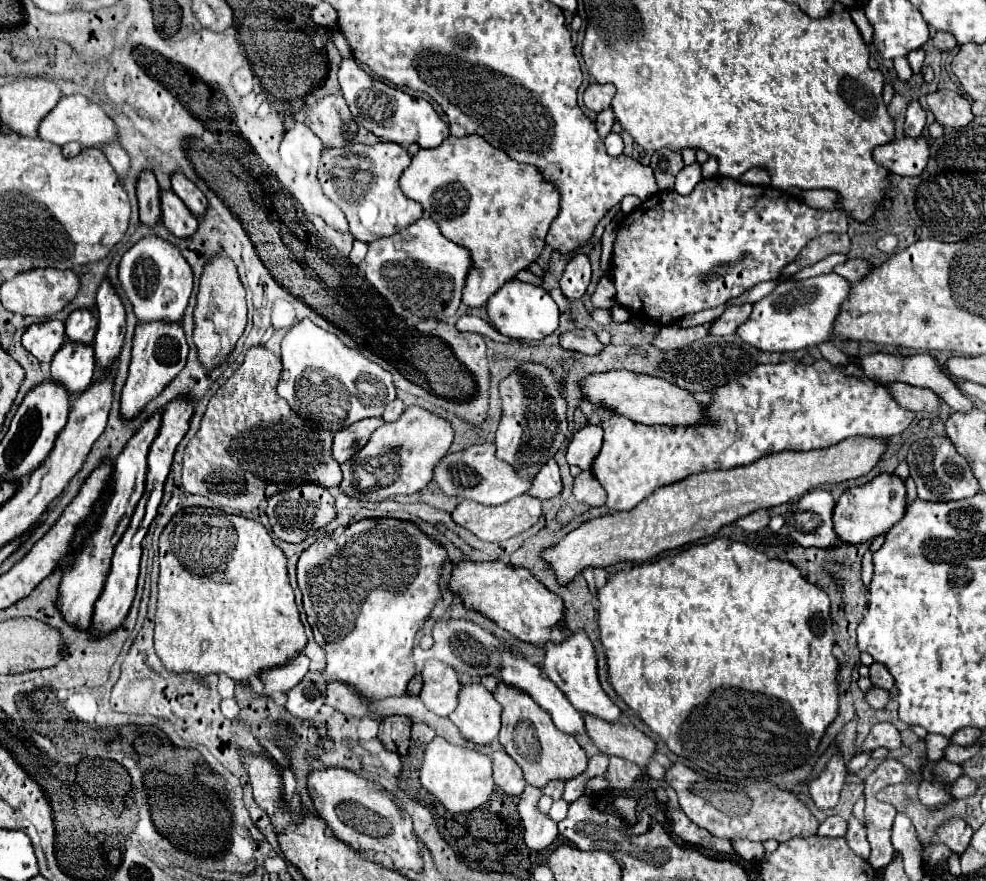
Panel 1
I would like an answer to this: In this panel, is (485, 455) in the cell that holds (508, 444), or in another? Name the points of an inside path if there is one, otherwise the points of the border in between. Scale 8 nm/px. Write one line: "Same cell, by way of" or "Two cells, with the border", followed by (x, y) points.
Two cells, with the border (494, 442), (497, 457), (500, 460), (508, 461), (509, 465), (514, 465), (521, 477), (533, 478)

